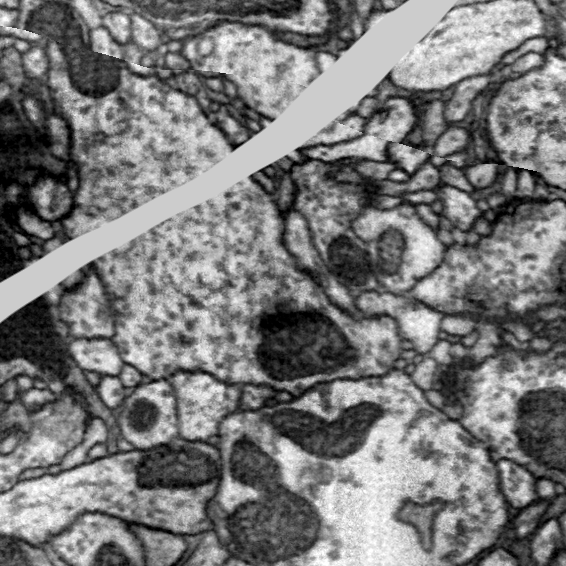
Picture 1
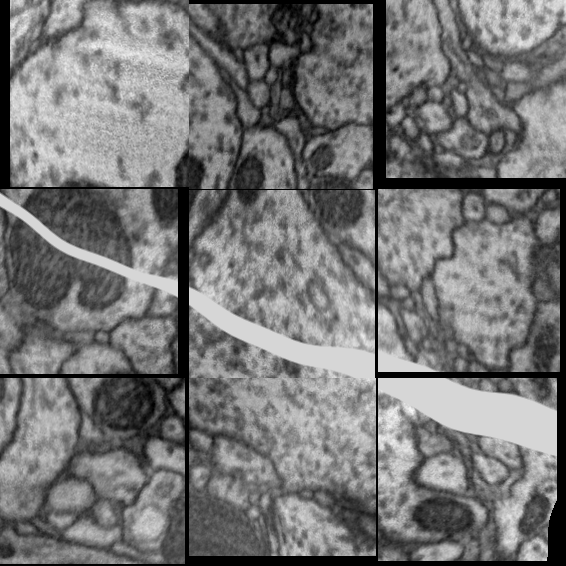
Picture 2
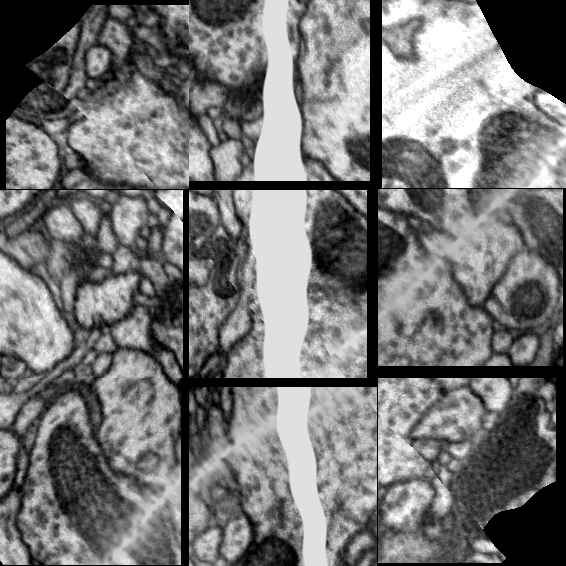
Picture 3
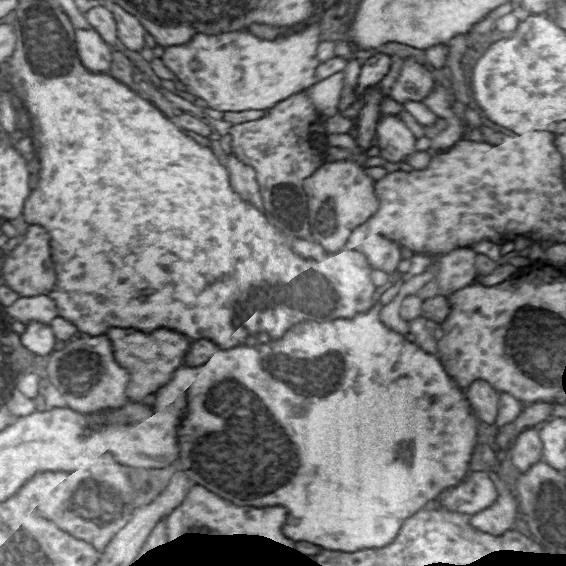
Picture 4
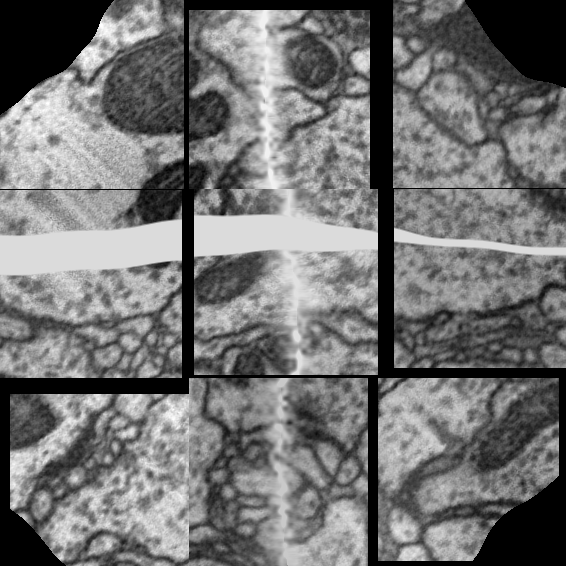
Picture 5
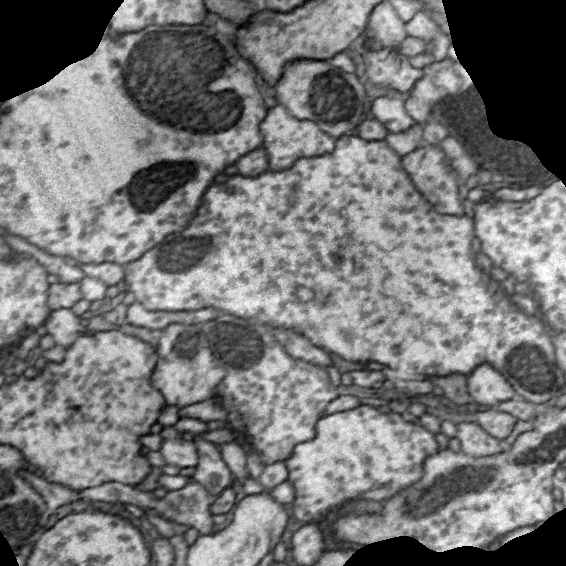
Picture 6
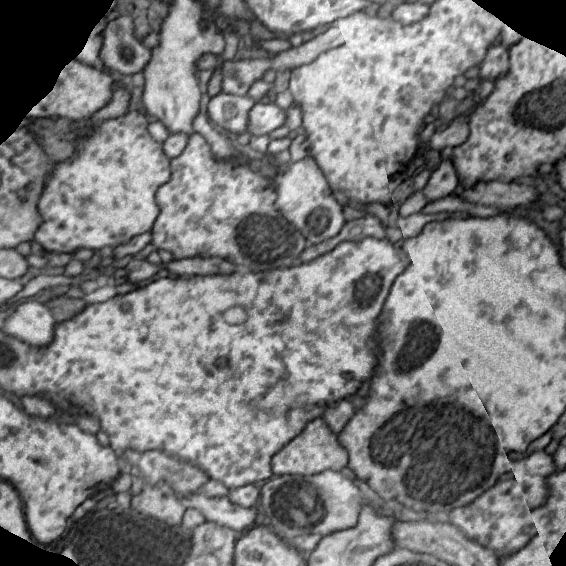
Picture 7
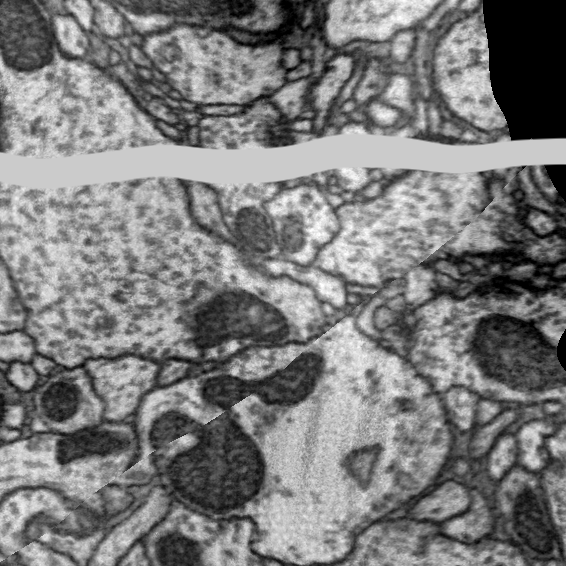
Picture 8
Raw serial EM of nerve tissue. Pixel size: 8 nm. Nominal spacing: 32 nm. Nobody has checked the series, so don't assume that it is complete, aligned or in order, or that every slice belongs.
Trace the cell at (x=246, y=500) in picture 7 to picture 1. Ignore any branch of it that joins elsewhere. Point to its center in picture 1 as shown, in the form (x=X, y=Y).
(x=130, y=376)

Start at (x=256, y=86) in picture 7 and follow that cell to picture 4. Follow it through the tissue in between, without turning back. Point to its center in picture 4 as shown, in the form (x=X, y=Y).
(x=420, y=112)

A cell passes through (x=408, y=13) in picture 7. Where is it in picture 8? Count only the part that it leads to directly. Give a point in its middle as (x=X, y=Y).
(x=543, y=224)

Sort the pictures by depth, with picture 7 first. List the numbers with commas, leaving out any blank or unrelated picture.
7, 2, 6, 5, 4, 8, 3, 1

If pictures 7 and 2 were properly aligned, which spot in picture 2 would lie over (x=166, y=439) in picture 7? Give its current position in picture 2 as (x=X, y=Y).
(x=270, y=443)

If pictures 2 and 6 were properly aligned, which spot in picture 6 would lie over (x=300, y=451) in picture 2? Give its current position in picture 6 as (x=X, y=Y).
(x=433, y=246)

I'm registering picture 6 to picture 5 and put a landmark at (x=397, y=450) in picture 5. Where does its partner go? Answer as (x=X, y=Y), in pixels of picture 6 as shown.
(x=320, y=475)

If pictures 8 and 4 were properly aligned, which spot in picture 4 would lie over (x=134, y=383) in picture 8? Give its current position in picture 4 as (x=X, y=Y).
(x=162, y=358)

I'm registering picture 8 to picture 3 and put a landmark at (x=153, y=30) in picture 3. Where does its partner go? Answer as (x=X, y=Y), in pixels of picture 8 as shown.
(x=529, y=276)

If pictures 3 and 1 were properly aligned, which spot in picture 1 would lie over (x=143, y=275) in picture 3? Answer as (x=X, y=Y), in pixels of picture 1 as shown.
(x=407, y=179)

